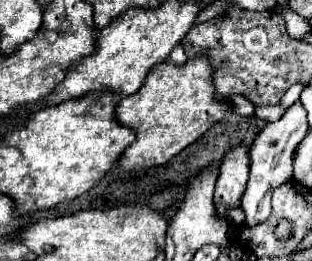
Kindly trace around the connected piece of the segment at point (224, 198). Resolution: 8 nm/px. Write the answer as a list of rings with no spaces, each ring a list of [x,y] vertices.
[[[237,146],[231,148],[219,170],[217,178],[217,188],[215,188],[215,206],[221,216],[225,216],[227,206],[237,208],[241,204],[241,196],[247,186],[249,178],[249,148],[247,146]]]

